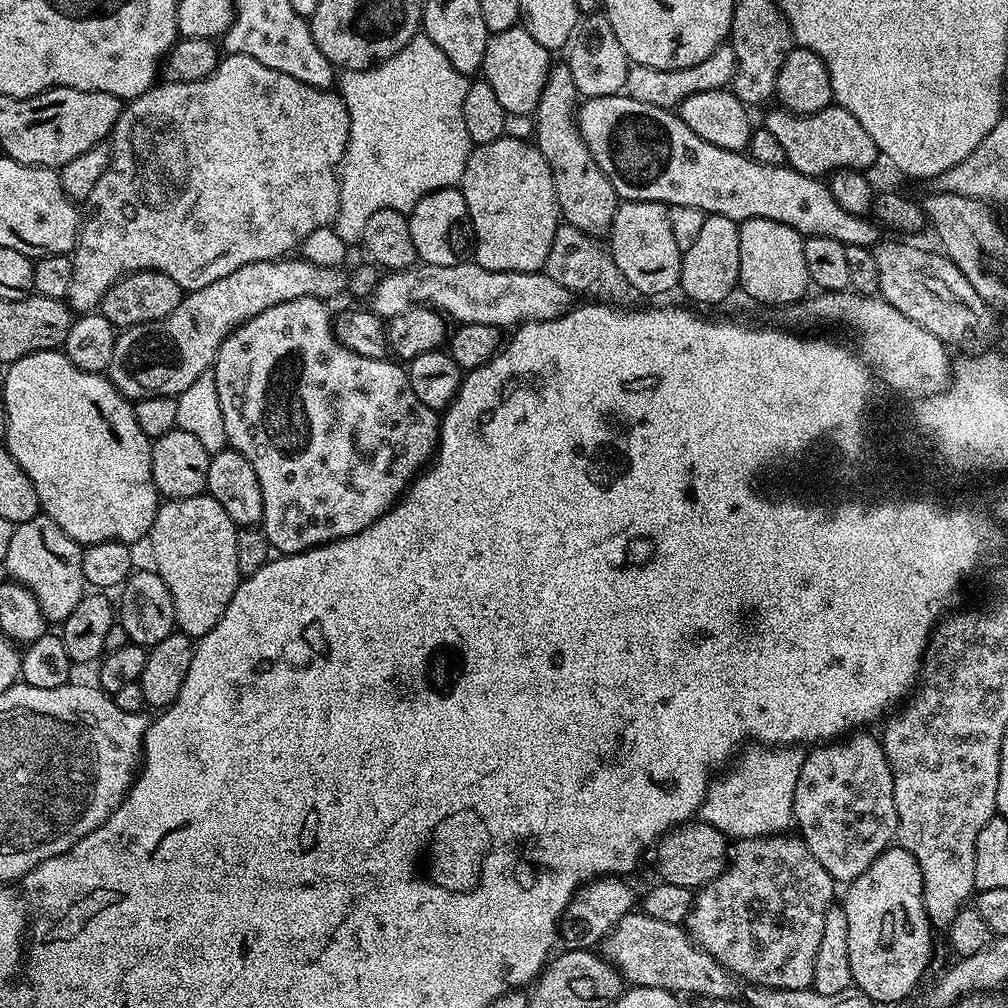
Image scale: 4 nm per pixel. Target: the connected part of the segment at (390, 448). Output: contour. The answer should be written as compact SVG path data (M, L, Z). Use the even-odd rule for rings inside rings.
M303 296L294 298L290 302L282 302L278 306L270 306L270 310L262 310L262 314L240 324L224 339L216 355L216 362L210 369L214 374L214 386L218 390L218 406L222 406L222 422L226 422L228 447L242 454L242 458L246 458L246 462L254 466L254 474L258 474L264 511L262 531L268 540L269 549L280 554L305 552L317 548L320 544L350 538L366 530L366 526L370 526L382 514L389 512L393 504L408 491L409 484L435 457L440 439L438 412L426 406L418 395L414 394L407 371L391 359L362 358L362 354L346 350L346 346L342 346L334 334L332 329L334 316L331 311L328 313L328 308L329 305L323 300L313 296Z

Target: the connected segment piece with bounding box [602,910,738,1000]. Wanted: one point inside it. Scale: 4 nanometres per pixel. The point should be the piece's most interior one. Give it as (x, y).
(649, 953)

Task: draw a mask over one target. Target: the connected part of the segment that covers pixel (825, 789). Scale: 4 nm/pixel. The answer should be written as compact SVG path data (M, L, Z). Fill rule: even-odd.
M864 730L859 734L852 734L843 742L832 742L827 746L816 746L805 755L802 762L802 774L798 774L798 786L794 786L794 806L792 807L792 819L795 827L798 829L798 835L804 841L804 845L810 850L810 854L814 854L814 858L818 858L818 862L822 862L826 874L830 874L832 879L841 885L847 886L852 881L857 880L862 874L866 874L866 870L870 870L870 866L888 849L888 847L896 840L896 831L898 830L898 810L894 806L894 778L892 777L892 767L884 753L883 743L879 739L876 740L871 736L871 731Z

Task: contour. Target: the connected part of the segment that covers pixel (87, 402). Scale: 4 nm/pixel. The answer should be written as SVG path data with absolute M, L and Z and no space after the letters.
M63 350L26 354L7 365L5 372L8 373L4 376L4 400L2 400L2 407L6 410L6 438L3 443L9 454L18 462L18 466L22 466L26 478L30 478L38 494L38 502L43 515L58 522L58 526L62 526L62 530L66 530L66 534L70 534L70 538L74 538L81 546L101 544L111 540L116 540L119 544L131 545L135 540L150 533L156 512L161 506L162 497L157 492L155 484L152 483L152 440L146 434L142 434L142 426L138 426L138 418L134 418L133 401L127 400L110 383L107 375L87 372L74 366L74 362L70 362L70 358Z

